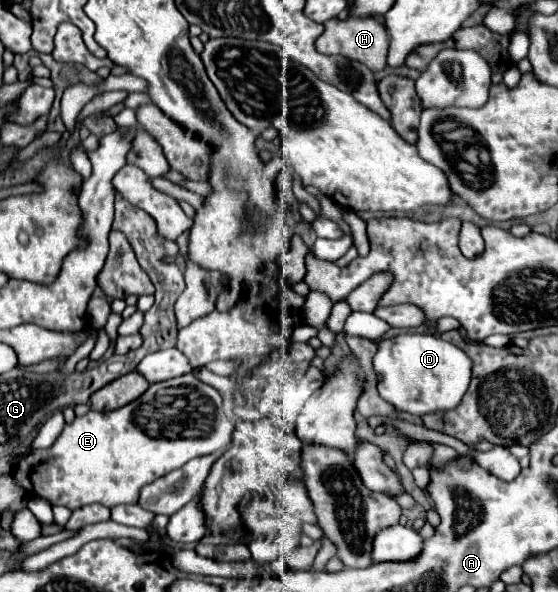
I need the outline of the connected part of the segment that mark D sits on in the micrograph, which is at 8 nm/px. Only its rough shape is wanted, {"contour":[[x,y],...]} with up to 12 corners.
{"contour":[[434,334],[382,340],[380,396],[414,416],[454,410],[470,358]]}

